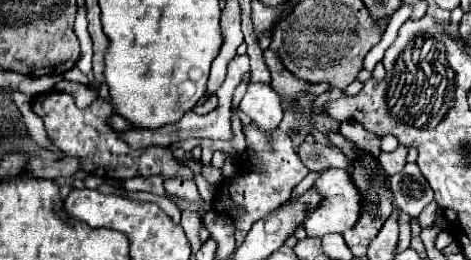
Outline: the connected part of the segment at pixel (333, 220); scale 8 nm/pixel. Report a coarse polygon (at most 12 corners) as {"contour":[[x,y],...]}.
{"contour":[[344,170],[316,180],[326,204],[306,216],[306,234],[322,238],[354,228],[362,196]]}

